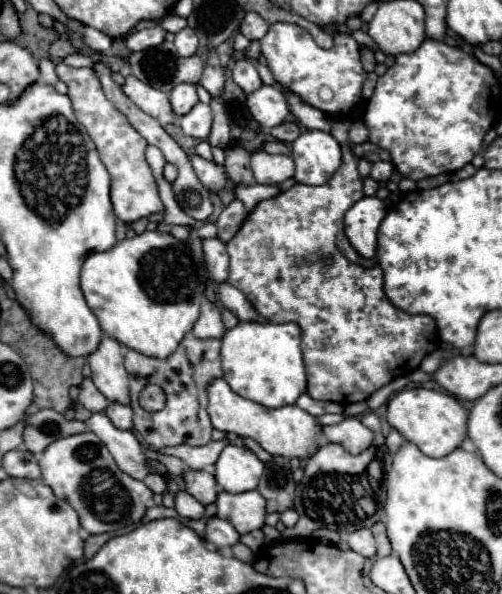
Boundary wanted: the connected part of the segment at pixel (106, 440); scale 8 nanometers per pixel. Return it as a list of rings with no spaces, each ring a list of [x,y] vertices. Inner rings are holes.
[[[94,413],[86,421],[86,425],[92,433],[96,433],[102,439],[102,443],[108,447],[114,461],[118,463],[118,467],[124,473],[128,473],[140,481],[144,481],[144,477],[148,473],[152,473],[152,471],[148,471],[146,451],[144,451],[142,443],[134,437],[132,431],[116,429],[104,413]]]

